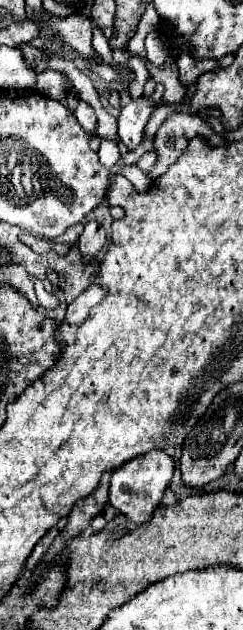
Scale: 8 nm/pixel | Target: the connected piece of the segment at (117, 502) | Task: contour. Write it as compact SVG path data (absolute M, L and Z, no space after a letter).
M150 451L146 455L140 455L138 459L132 459L112 471L112 483L110 483L110 505L126 515L136 525L144 525L152 519L154 509L160 505L164 491L174 475L174 461L164 451Z

